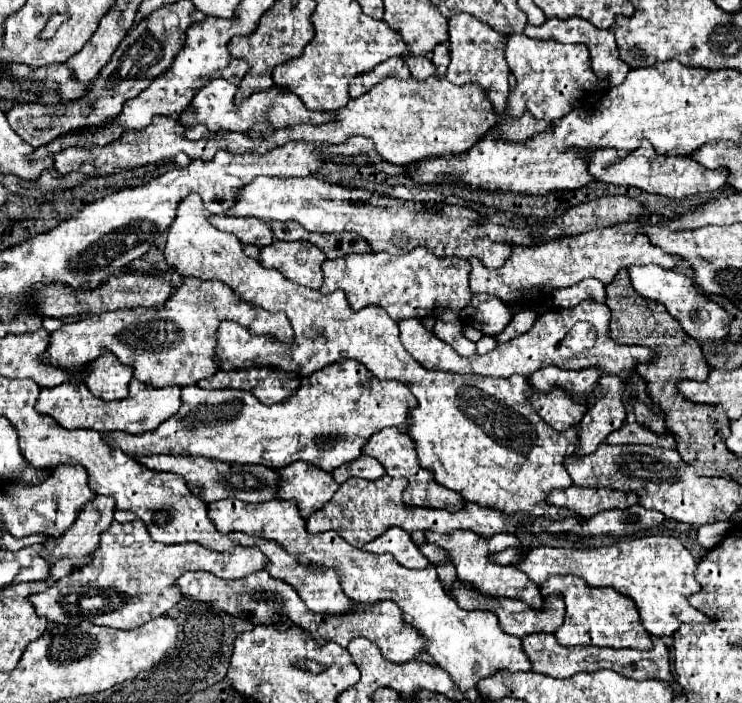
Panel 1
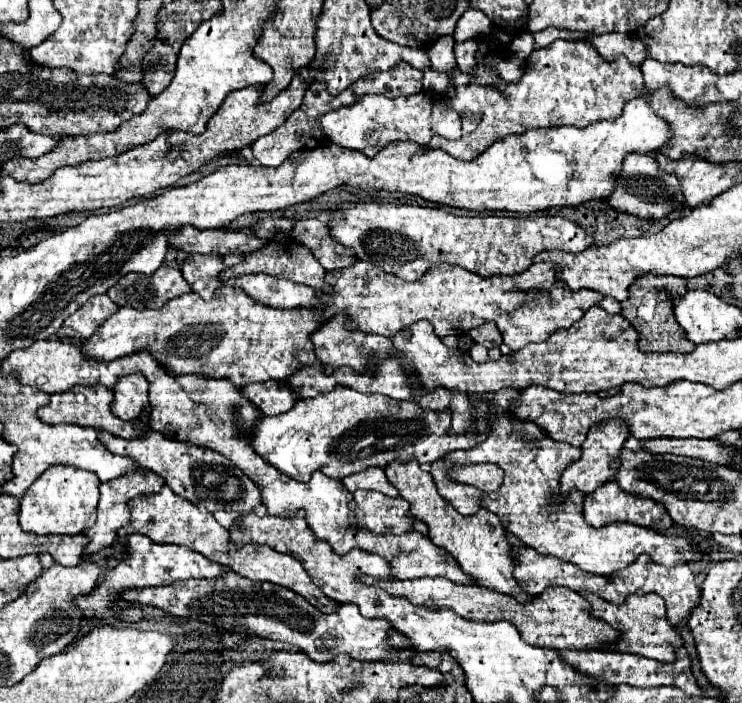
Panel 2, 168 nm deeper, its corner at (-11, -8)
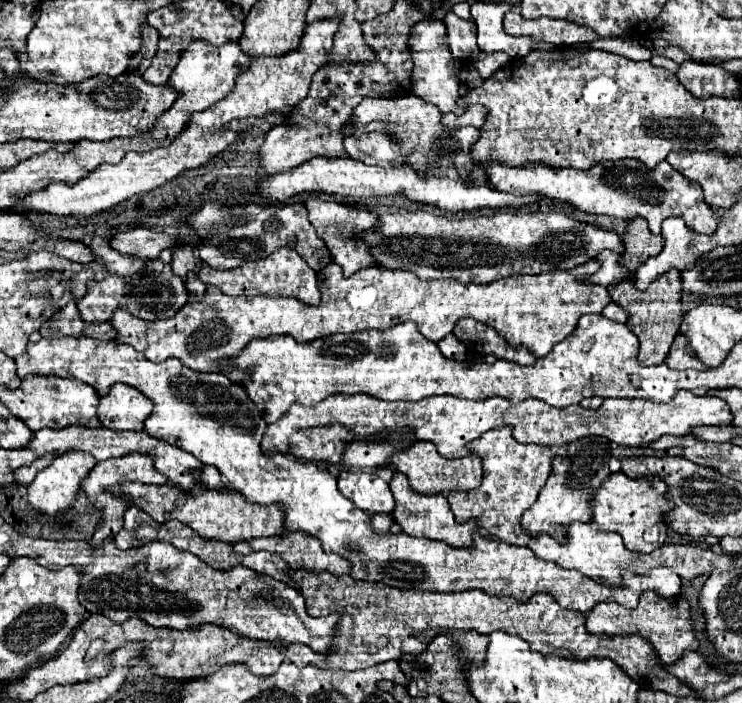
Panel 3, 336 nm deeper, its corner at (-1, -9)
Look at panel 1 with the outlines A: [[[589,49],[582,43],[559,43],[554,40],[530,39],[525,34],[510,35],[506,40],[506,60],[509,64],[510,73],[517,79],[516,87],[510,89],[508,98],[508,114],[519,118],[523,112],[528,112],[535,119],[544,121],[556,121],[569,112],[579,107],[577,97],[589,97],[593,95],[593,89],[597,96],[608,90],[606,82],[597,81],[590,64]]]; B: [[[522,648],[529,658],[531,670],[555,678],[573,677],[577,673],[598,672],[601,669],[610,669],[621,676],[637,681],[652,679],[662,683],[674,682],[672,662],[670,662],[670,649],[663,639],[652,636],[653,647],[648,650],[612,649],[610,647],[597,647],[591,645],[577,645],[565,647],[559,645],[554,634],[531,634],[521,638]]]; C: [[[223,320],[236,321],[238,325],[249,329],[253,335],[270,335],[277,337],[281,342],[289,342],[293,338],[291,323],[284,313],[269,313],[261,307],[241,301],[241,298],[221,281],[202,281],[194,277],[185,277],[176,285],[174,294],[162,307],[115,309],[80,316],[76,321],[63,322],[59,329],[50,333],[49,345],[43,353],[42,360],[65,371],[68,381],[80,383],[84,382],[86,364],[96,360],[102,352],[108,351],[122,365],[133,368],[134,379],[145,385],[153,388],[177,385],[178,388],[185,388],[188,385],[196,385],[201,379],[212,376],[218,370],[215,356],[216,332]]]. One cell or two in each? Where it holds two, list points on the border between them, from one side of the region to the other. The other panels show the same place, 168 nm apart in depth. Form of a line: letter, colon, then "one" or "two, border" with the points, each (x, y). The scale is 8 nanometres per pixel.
A: one
B: one
C: one

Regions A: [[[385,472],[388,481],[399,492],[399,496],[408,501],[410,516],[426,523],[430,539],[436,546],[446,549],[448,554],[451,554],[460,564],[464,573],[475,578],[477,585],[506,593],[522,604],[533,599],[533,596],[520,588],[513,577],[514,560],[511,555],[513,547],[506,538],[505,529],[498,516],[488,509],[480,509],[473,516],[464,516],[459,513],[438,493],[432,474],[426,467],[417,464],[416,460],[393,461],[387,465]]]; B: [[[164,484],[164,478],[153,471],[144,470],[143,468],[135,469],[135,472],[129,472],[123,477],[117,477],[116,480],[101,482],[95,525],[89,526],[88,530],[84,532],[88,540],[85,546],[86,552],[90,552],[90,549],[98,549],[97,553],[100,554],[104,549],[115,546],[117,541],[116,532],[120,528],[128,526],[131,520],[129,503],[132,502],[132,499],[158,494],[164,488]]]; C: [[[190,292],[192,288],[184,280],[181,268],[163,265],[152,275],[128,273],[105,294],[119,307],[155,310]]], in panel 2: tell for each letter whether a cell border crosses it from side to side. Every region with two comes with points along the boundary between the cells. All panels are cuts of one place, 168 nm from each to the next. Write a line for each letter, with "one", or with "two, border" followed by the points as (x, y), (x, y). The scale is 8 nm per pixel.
A: one
B: one
C: one

